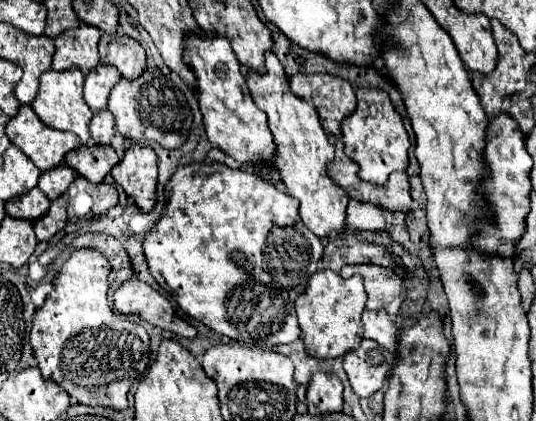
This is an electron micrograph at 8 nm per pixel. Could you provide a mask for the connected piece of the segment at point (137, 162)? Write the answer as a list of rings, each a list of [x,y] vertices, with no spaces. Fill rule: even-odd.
[[[132,145],[120,163],[112,167],[110,175],[126,195],[132,195],[142,211],[152,211],[156,205],[158,157],[152,147]]]

